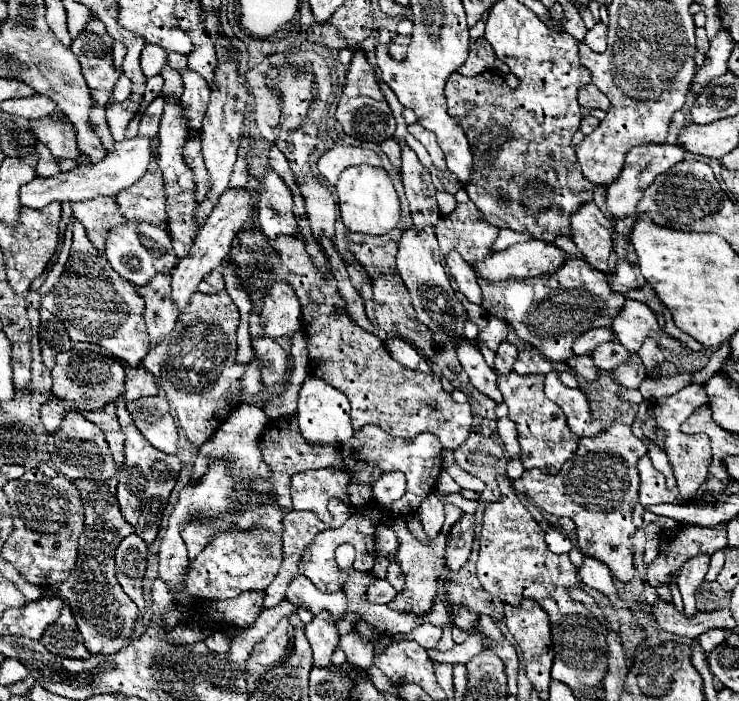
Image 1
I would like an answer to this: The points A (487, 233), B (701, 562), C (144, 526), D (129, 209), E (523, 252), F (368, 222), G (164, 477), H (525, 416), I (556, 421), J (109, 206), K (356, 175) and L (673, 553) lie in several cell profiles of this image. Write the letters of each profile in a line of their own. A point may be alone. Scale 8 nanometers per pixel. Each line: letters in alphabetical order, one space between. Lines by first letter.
A
B
C G
D
E
F K
H I
J
L

